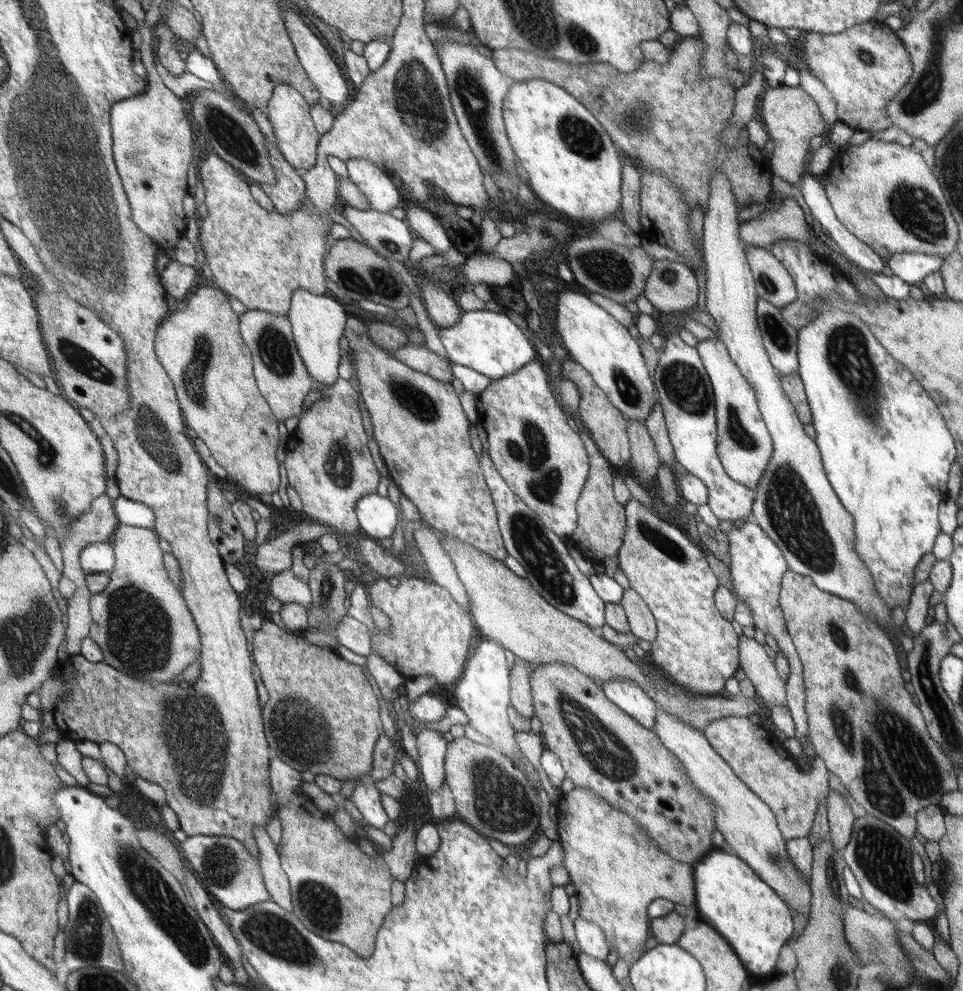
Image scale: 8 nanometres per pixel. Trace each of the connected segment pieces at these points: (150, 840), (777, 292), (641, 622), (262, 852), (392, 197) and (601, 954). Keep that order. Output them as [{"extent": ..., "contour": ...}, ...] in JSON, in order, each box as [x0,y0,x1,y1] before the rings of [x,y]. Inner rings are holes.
[{"extent":[135,829,185,888],"contour":[[[150,829],[135,830],[135,836],[138,837],[139,845],[143,850],[155,857],[155,860],[158,860],[167,872],[174,873],[179,880],[182,880],[183,888],[185,888],[185,873],[182,866],[184,860],[181,860],[171,841]]]},{"extent":[745,245,798,310],"contour":[[[746,245],[745,253],[758,298],[779,310],[798,298],[789,271],[768,249]]]},{"extent":[619,586,656,643],"contour":[[[629,586],[622,592],[619,603],[623,607],[629,632],[636,639],[652,643],[656,639],[656,622],[643,600]]]},{"extent":[255,828,293,913],"contour":[[[255,828],[255,834],[258,842],[258,864],[261,866],[262,880],[270,895],[270,901],[277,904],[279,908],[293,913],[288,880],[286,873],[283,872],[279,853],[275,849],[276,846],[271,842],[264,829]]]},{"extent":[344,158,405,212],"contour":[[[354,158],[344,163],[348,179],[366,196],[371,209],[389,212],[405,200],[389,180],[389,175],[370,160]]]},{"extent":[573,915,610,960],"contour":[[[579,915],[573,922],[576,936],[576,949],[592,957],[604,960],[610,948],[605,940],[603,931],[594,922],[584,919]]]}]

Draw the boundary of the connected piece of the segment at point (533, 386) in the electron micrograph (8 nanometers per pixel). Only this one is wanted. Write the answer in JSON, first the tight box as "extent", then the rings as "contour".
{"extent":[477,361,589,539],"contour":[[[537,361],[528,363],[515,374],[490,381],[477,397],[477,422],[487,435],[487,452],[499,475],[555,536],[569,539],[577,526],[577,500],[589,474],[589,455],[583,441],[567,426],[567,416],[555,402],[543,368]]]}

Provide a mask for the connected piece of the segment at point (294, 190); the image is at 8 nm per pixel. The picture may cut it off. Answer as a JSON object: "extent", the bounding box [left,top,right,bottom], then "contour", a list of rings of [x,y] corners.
{"extent":[258,138,306,216],"contour":[[[264,138],[268,150],[269,162],[273,167],[276,181],[273,184],[258,184],[260,189],[271,199],[275,213],[286,216],[302,206],[306,200],[306,187],[301,173],[295,170],[274,145]]]}

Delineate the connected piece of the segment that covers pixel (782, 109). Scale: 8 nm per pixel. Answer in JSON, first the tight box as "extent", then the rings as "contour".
{"extent":[760,85,825,185],"contour":[[[785,85],[771,87],[764,94],[765,96],[761,100],[760,116],[762,124],[765,124],[768,138],[773,142],[770,167],[785,182],[796,185],[799,176],[805,170],[805,158],[807,158],[807,152],[809,152],[809,140],[813,136],[823,134],[825,121],[814,100],[809,98],[799,86],[795,88],[789,88],[789,86]]]}

